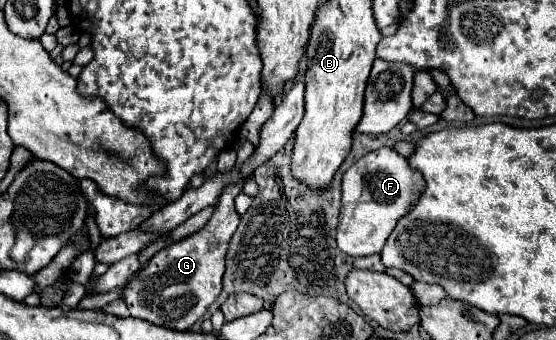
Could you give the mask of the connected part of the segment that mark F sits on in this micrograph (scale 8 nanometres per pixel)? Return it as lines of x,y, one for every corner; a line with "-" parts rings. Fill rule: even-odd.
379,148
355,162
343,174
343,200
337,224
337,246
343,254
359,258
381,254
387,236
395,228
399,216
407,214
407,208
417,200
423,190
423,178
411,170
407,160
393,148

